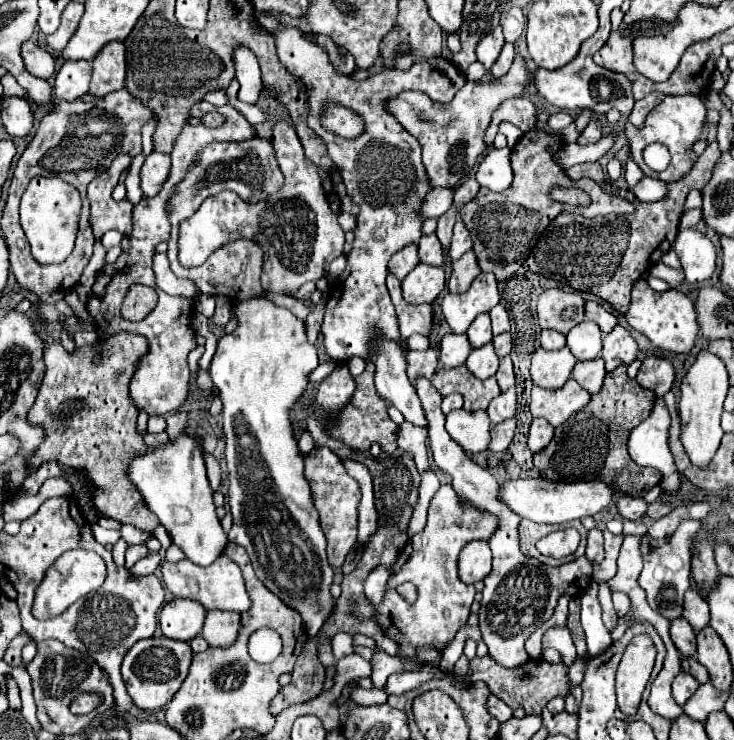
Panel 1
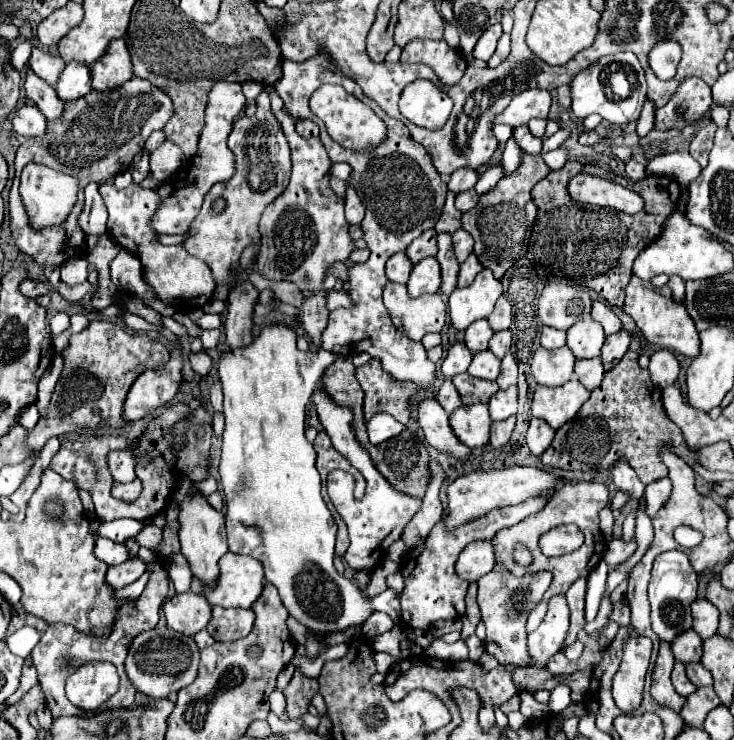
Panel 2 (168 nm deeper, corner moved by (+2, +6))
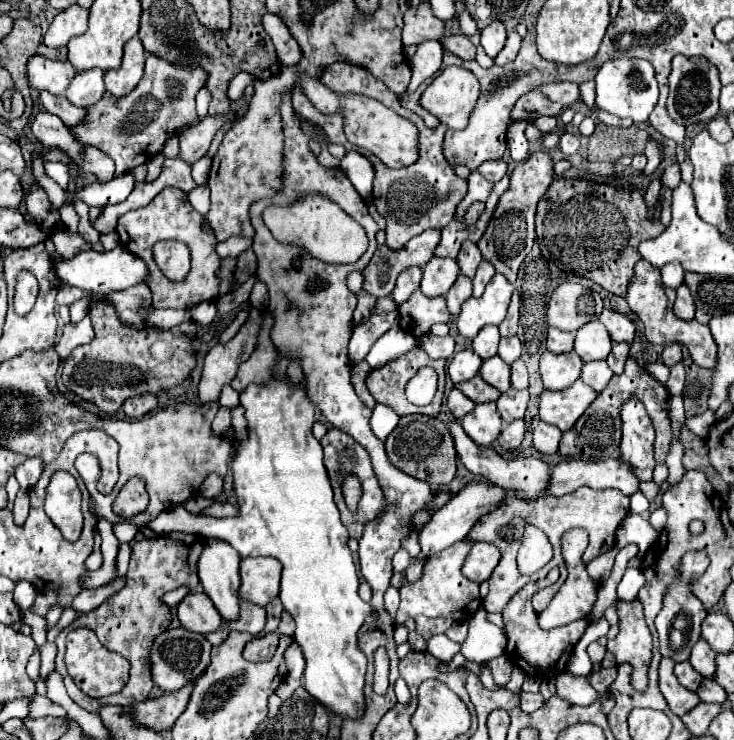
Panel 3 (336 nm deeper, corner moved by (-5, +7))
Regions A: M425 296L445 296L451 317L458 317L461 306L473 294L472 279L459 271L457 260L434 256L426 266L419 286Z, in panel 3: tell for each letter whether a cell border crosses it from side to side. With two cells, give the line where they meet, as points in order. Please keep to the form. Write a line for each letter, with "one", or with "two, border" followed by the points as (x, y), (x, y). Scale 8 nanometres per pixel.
A: two, border (460, 272), (451, 284), (445, 295)

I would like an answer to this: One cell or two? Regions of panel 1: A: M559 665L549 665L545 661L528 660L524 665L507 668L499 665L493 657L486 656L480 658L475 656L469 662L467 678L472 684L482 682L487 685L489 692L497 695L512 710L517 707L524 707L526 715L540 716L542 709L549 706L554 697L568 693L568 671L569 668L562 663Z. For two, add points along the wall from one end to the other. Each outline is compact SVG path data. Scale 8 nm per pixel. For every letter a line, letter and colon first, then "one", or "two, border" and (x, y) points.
A: one

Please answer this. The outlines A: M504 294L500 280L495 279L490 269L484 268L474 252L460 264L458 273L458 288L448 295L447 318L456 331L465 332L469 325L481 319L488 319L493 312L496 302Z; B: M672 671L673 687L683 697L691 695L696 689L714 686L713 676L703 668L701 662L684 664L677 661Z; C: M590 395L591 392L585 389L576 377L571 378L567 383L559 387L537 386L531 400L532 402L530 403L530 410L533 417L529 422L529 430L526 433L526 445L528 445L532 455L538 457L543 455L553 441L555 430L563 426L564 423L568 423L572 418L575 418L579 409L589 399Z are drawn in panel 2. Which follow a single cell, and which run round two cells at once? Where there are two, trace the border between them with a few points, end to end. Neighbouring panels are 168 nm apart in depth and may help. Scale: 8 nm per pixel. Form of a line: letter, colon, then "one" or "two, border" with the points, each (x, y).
A: two, border (484, 268), (474, 277), (470, 284), (458, 288)
B: two, border (685, 664), (685, 674), (697, 688)
C: two, border (533, 417), (542, 418), (554, 430)

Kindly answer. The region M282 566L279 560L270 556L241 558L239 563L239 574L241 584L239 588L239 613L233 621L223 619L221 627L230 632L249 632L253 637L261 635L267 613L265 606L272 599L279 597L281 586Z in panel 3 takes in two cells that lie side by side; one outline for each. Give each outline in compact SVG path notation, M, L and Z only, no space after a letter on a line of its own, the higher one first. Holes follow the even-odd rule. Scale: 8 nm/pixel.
M270 556L241 558L239 601L248 601L265 607L279 597L282 566Z
M239 601L239 613L233 621L223 619L221 627L230 632L249 632L253 637L261 635L265 628L267 613L265 607L248 601Z

